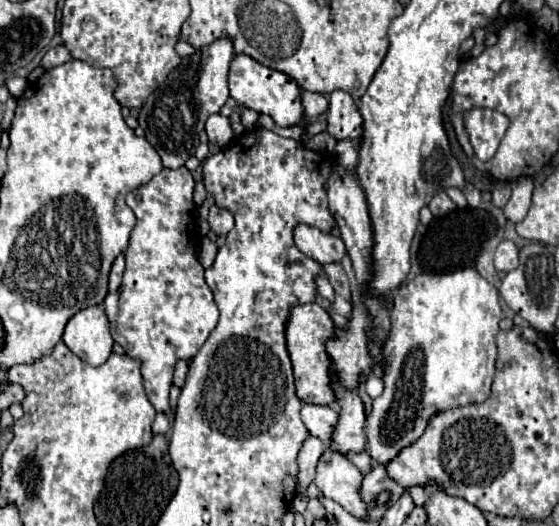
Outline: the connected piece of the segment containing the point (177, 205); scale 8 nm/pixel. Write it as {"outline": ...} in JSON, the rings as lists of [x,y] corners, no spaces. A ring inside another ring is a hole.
{"outline":[[[181,166],[181,170],[161,170],[147,184],[131,190],[125,196],[127,206],[135,212],[137,224],[131,232],[129,246],[125,250],[127,268],[123,274],[123,282],[115,294],[107,294],[103,302],[105,316],[109,320],[111,336],[117,344],[123,346],[129,358],[137,358],[141,362],[143,386],[149,402],[155,410],[169,414],[169,388],[173,378],[173,368],[177,360],[191,360],[197,350],[203,346],[207,336],[217,324],[219,310],[213,300],[213,292],[205,282],[203,266],[197,258],[199,248],[199,232],[195,224],[195,202],[193,202],[193,176]]]}

